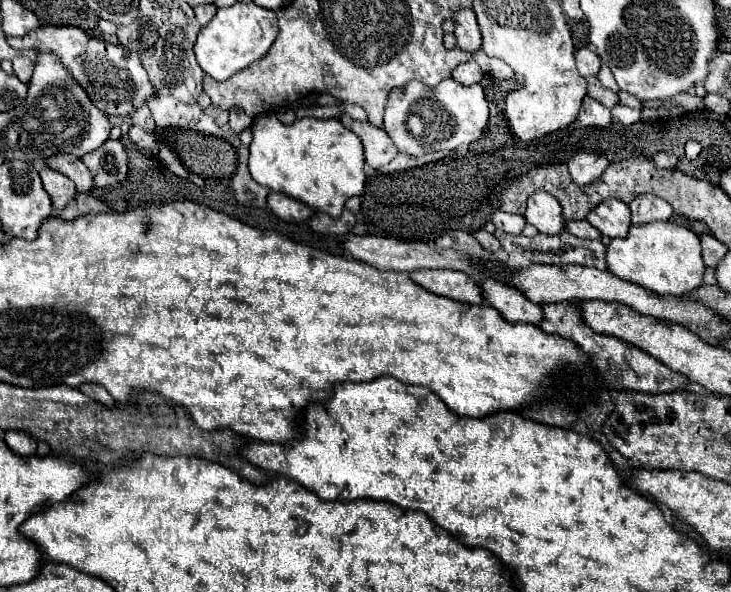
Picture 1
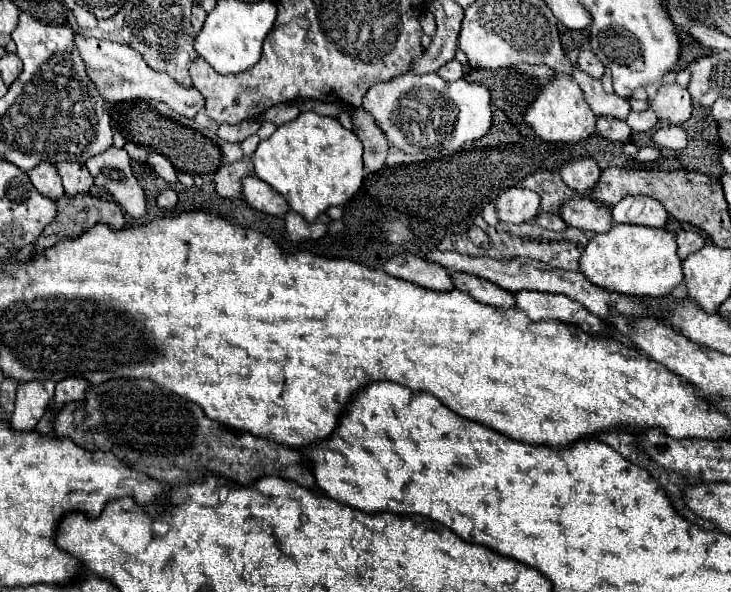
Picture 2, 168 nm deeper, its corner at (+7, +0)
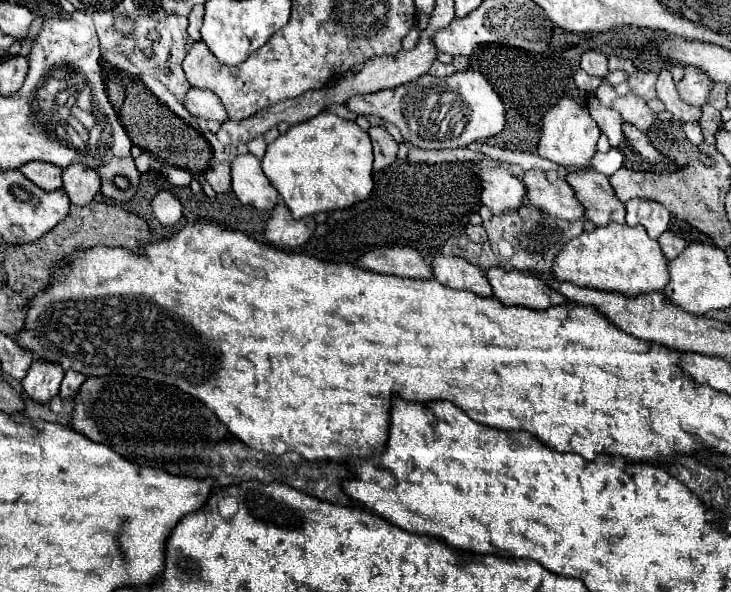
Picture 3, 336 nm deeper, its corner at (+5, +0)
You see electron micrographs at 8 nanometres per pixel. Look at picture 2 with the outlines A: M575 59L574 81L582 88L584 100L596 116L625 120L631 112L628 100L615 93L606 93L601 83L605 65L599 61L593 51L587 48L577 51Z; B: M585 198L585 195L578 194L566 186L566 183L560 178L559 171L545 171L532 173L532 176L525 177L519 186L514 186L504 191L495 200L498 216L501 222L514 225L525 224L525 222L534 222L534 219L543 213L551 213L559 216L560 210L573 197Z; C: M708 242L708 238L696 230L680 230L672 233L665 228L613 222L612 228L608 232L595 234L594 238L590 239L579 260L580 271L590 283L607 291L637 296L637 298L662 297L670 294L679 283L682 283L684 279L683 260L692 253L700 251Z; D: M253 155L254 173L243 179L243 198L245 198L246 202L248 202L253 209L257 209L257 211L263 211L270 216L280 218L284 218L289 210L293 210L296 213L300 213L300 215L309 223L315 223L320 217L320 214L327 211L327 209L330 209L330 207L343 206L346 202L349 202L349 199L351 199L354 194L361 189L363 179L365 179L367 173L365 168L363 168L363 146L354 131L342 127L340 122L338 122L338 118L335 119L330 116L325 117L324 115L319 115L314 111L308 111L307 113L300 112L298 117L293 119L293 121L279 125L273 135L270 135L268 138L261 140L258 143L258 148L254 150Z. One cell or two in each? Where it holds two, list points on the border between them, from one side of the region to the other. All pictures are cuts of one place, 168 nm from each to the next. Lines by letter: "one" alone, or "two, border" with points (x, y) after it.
A: two, border (576, 67), (588, 74), (600, 80)
B: two, border (519, 186), (533, 190), (539, 196), (541, 211)
C: two, border (675, 233), (676, 252), (683, 259)
D: two, border (252, 174), (276, 191), (291, 209)

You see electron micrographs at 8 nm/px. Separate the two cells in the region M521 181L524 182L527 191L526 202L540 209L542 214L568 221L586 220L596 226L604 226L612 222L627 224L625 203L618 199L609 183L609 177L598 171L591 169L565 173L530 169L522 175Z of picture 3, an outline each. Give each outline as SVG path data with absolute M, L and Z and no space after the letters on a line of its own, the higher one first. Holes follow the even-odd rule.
M540 169L526 170L522 180L527 191L526 202L542 214L568 221L583 220L584 208L565 179L565 172Z
M587 170L579 172L567 172L565 179L572 187L573 192L576 194L577 201L580 201L584 208L583 220L590 221L596 226L608 225L608 223L627 224L626 222L626 207L623 201L618 199L614 188L609 183L609 177L599 173L598 171Z

